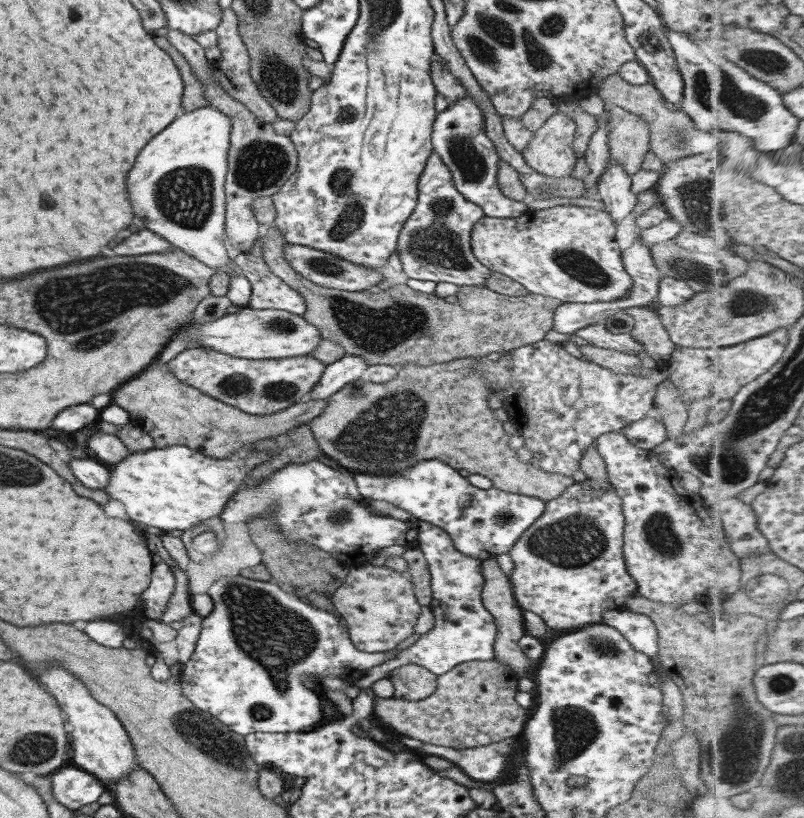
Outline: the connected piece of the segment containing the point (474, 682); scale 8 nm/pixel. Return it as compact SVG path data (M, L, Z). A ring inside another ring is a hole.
M496 659L456 665L437 677L436 690L419 701L375 697L374 717L397 732L428 744L466 749L522 735L526 709L515 701L517 674Z

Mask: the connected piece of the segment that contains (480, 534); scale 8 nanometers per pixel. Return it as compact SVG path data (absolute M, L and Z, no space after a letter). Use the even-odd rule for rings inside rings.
M421 460L389 475L353 473L353 479L358 492L366 499L386 500L413 514L416 521L424 521L445 530L456 545L456 550L482 561L509 553L522 533L546 509L546 501L536 497L504 492L494 486L488 490L472 486L455 468L440 460Z

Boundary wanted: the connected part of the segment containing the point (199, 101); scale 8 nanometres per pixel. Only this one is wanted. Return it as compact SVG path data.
M154 36L154 40L156 40L156 44L158 44L162 50L166 50L166 52L174 58L174 62L176 62L180 74L182 74L182 80L185 84L183 92L184 100L182 100L182 102L184 102L184 104L182 104L184 111L192 112L197 108L209 106L211 102L205 98L205 86L198 82L193 70L190 68L188 62L186 62L184 55L178 52L175 46L172 46L172 43L166 36Z

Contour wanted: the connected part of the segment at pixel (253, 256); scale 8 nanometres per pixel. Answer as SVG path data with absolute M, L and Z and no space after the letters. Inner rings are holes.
M262 232L256 239L254 246L247 253L236 252L232 255L234 264L236 264L236 266L242 270L242 275L250 282L251 285L252 296L250 296L250 304L248 304L248 307L252 308L253 310L280 310L290 312L295 315L303 315L307 310L304 298L302 298L302 296L300 296L300 294L298 294L296 291L292 290L292 287L288 286L288 284L282 282L280 278L277 278L266 265L266 261L263 259L261 251L263 245L263 240L261 237Z

